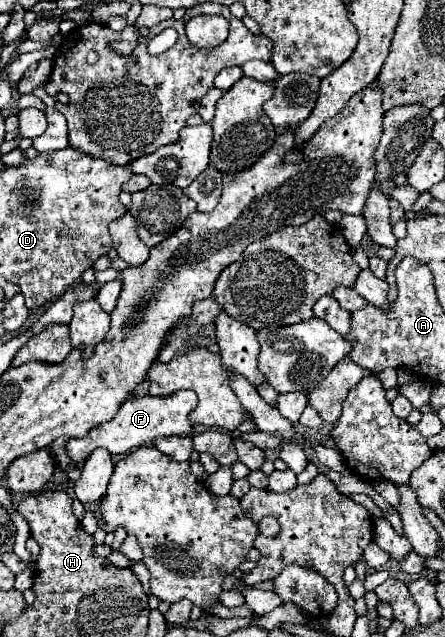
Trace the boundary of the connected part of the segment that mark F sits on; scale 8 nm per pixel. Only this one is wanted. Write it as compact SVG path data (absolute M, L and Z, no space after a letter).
M191 389L187 391L179 391L167 397L133 397L129 401L125 401L119 409L119 413L109 421L109 423L101 423L97 427L93 427L87 437L81 439L71 439L67 443L67 453L75 463L83 463L93 449L103 447L107 449L111 455L125 455L131 449L149 445L155 437L165 437L165 435L191 435L193 433L193 423L189 419L191 411L197 405L197 395L191 393Z

